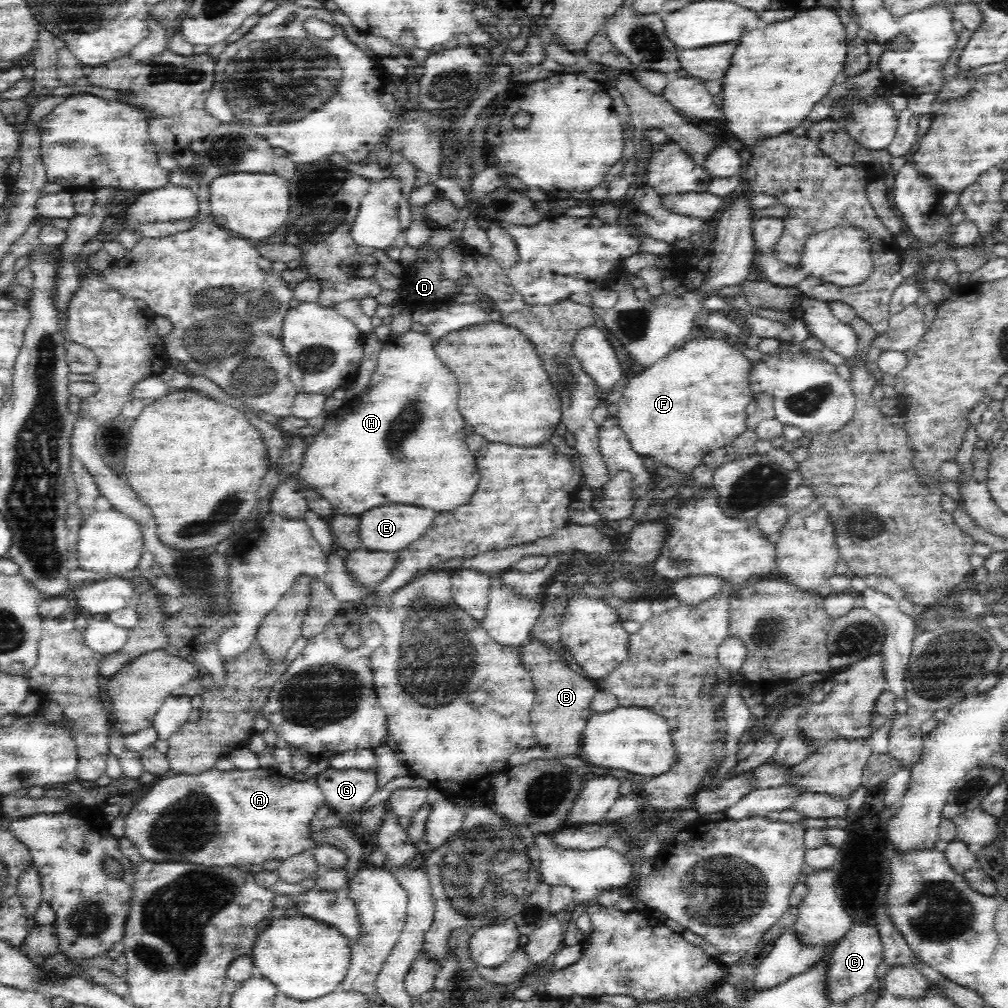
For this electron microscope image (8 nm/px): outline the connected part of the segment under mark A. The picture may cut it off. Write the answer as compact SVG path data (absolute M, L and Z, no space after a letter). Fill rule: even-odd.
M216 768L201 774L172 773L163 776L125 817L125 838L132 843L142 861L148 863L186 862L200 866L244 866L262 864L272 858L286 860L301 851L314 851L310 820L325 805L317 778L296 782L273 769L220 771Z

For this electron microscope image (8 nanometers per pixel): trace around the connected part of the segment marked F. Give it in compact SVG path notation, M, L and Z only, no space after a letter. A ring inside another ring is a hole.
M705 333L691 338L650 370L623 381L616 416L621 431L628 437L634 452L643 457L652 456L656 463L661 462L678 472L692 472L708 452L722 449L747 429L746 406L754 402L756 396L749 379L752 366L739 342L733 338Z

